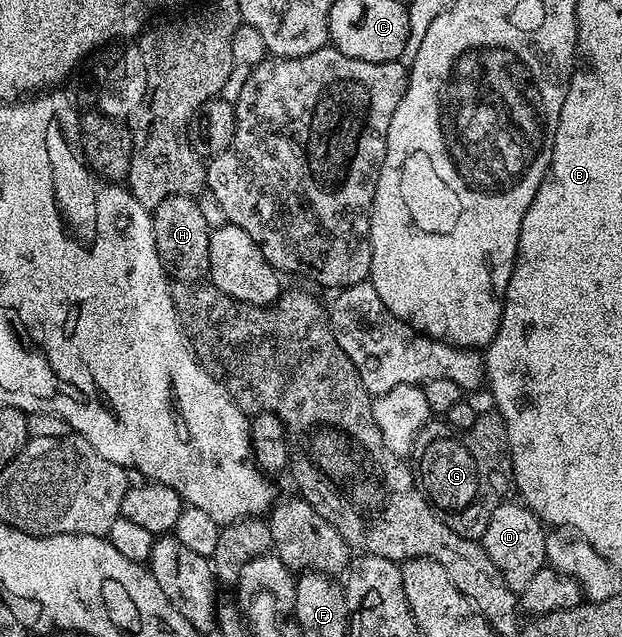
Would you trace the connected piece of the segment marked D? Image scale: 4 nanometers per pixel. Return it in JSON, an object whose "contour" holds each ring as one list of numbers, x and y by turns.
{"contour":[[506,501,499,505,499,509,495,509,495,513,491,513,491,521,487,521,487,529,481,534,479,542,485,548,487,557,495,561,495,569,503,573,503,581,507,581,512,591,519,593,527,581,531,581,531,577,535,577,535,573,546,566,546,534,546,524,541,522,531,508,520,501]]}

